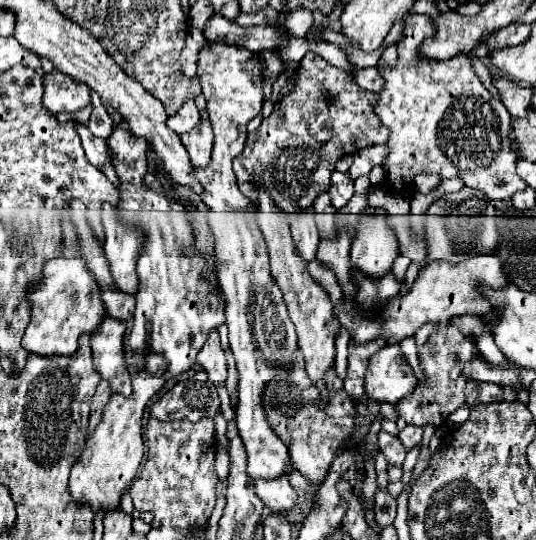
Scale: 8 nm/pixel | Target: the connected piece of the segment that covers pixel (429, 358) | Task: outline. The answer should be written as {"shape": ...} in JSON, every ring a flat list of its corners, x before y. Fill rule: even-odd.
{"shape":[[441,327,439,331,435,331,427,343,423,345,423,349,419,351,419,359,425,367,425,383,419,385,409,397,401,399,397,403,397,411,399,415,413,425,421,425,425,427,427,423,439,427,455,409,459,409,461,405,479,405,479,403,493,403,493,401,501,401,503,399,503,389,495,383,481,383,469,377,461,375,463,363,469,361,473,355,477,353,477,347,473,343,473,339,469,335,463,335,459,329,455,327]]}

